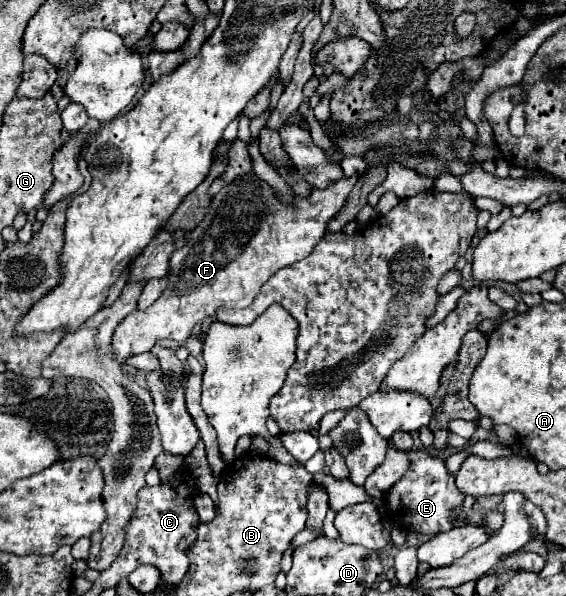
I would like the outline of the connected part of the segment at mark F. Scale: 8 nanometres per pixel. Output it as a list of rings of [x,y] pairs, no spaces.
[[[254,172],[226,184],[210,204],[208,216],[190,232],[190,238],[182,248],[178,248],[170,258],[170,274],[168,284],[160,298],[148,308],[148,310],[134,310],[128,314],[116,328],[112,336],[112,352],[114,360],[118,364],[126,364],[130,356],[150,352],[152,346],[160,340],[174,340],[184,342],[192,336],[192,328],[202,322],[206,316],[210,316],[212,306],[224,306],[224,308],[246,308],[252,304],[254,296],[258,294],[260,286],[280,268],[290,266],[302,258],[306,258],[314,246],[320,242],[320,238],[326,232],[328,220],[344,206],[350,190],[356,184],[356,176],[338,180],[332,184],[332,188],[326,190],[312,190],[308,198],[294,200],[294,206],[286,206],[276,198],[276,192],[262,180],[256,178]]]

